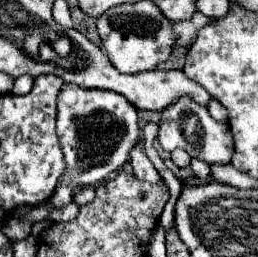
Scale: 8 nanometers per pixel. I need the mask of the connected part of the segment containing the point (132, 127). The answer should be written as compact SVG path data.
M65 85L57 101L57 135L65 153L67 169L51 197L51 203L61 207L63 203L71 203L75 189L95 187L121 169L129 159L129 151L139 141L141 129L137 123L137 109L131 107L123 95Z

